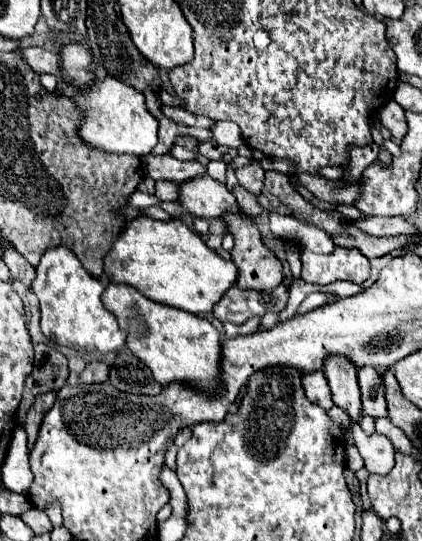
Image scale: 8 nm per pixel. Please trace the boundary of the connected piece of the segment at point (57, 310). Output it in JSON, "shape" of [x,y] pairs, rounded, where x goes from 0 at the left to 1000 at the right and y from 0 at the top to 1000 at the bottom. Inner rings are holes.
{"shape":[[[159,457],[116,460],[92,494],[88,516],[78,519],[78,542],[92,553],[97,567],[97,612],[111,627],[135,638],[154,638],[168,645],[235,649],[263,652],[282,649],[296,638],[301,616],[282,608],[277,590],[249,575],[239,560],[239,542],[249,527],[235,516],[216,516],[216,508],[197,497],[178,471]]]}

